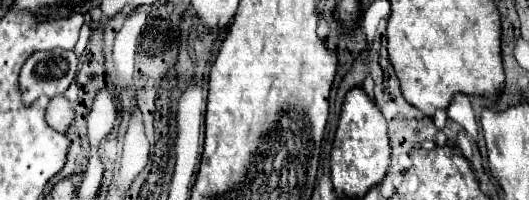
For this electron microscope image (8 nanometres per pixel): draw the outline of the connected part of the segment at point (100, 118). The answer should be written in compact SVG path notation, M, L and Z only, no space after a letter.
M101 92L93 106L91 106L91 112L87 116L87 138L91 142L93 148L97 148L99 140L111 132L113 124L115 124L115 118L117 118L117 112L119 112L119 106L115 102L115 98L109 94L109 92Z

